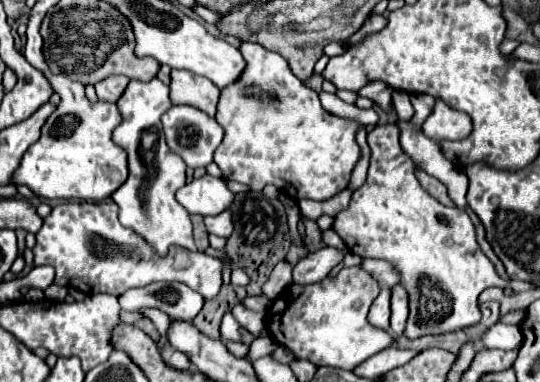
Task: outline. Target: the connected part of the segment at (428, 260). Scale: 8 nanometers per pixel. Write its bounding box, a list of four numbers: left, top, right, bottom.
[333,123,505,339]

